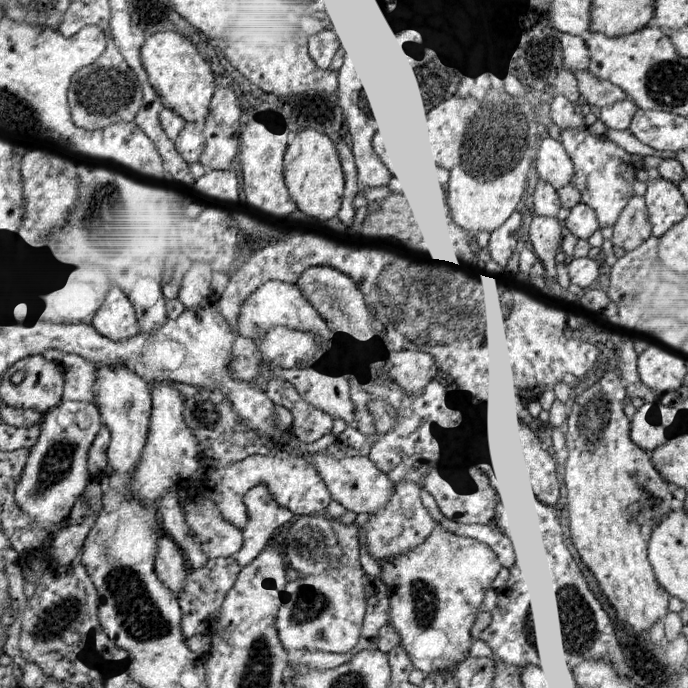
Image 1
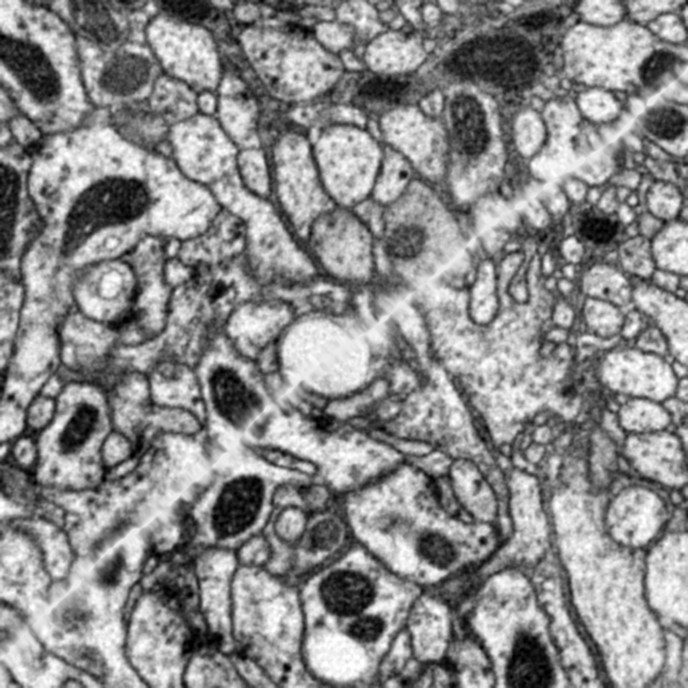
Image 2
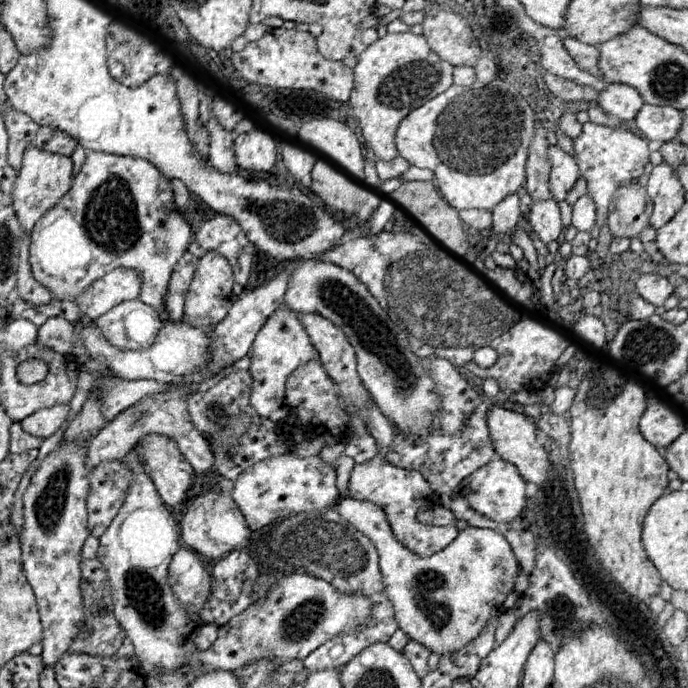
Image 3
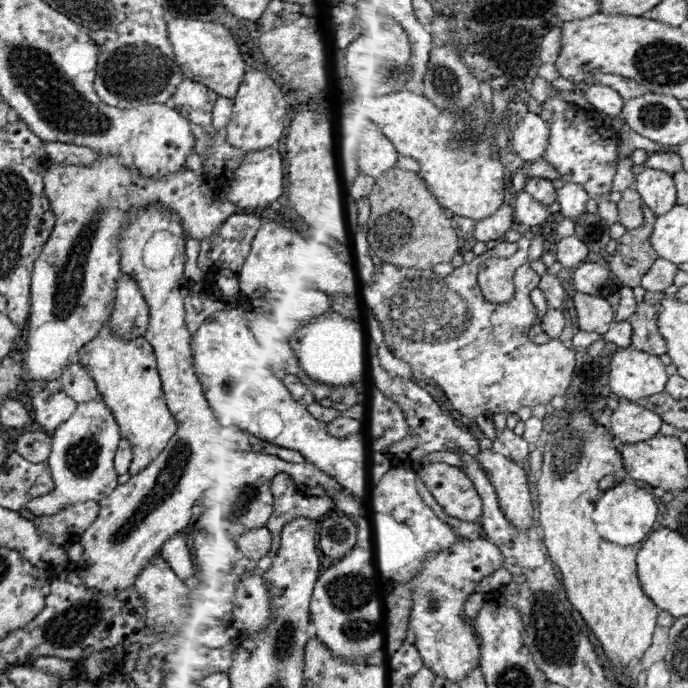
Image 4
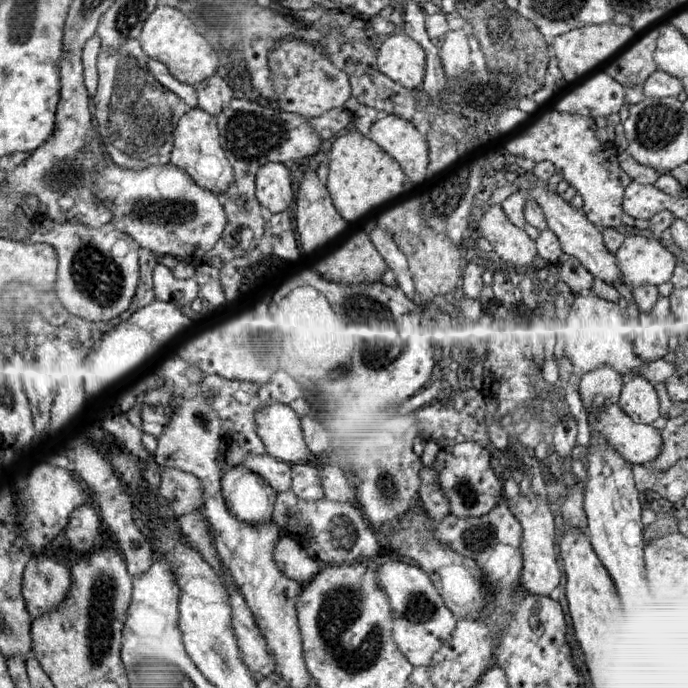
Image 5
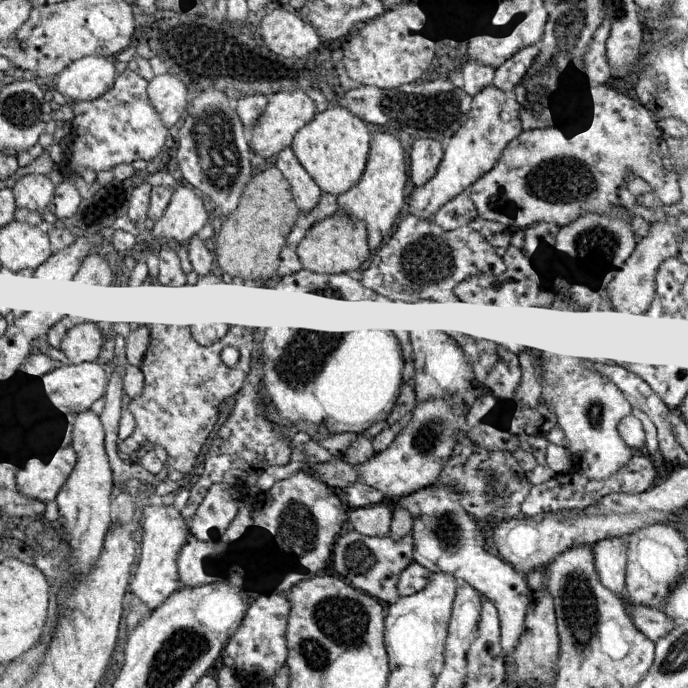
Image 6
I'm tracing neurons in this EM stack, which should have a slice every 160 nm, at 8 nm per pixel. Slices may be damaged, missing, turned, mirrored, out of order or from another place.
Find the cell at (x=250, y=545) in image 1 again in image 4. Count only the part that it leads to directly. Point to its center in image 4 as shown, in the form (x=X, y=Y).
(x=291, y=502)

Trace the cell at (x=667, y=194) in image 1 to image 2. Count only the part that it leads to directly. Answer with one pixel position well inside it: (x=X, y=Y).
(x=663, y=200)

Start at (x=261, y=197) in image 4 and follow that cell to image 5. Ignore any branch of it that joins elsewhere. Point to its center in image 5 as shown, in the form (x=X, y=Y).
(x=273, y=187)

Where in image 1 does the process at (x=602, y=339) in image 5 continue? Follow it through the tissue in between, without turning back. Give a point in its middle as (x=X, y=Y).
(x=662, y=366)

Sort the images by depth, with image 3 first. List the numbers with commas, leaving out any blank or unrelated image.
3, 1, 4, 2, 6, 5

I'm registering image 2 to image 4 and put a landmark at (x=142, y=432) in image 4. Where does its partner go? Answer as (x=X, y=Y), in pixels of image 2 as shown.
(x=127, y=432)

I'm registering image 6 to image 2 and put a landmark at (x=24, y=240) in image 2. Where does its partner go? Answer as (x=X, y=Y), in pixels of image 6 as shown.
(x=662, y=211)

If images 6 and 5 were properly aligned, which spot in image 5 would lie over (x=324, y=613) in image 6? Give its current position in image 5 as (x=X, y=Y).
(x=363, y=590)

